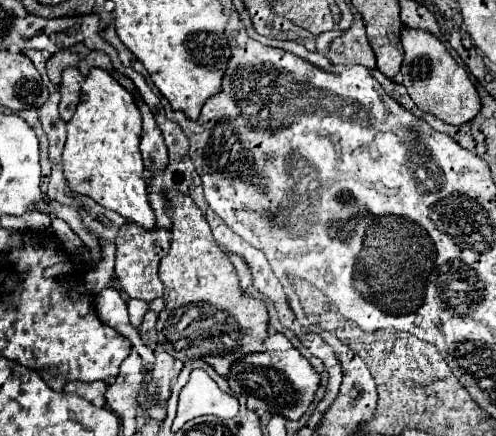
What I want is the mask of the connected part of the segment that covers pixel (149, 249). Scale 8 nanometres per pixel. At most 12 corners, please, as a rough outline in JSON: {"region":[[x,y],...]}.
{"region":[[120,227],[114,272],[128,297],[164,295],[166,229]]}

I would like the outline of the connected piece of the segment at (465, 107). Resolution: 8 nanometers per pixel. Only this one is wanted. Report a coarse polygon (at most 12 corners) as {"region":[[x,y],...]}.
{"region":[[402,31],[402,85],[448,125],[472,121],[480,97],[428,31]]}

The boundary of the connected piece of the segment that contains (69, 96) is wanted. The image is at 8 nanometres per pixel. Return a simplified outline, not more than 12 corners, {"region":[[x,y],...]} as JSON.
{"region":[[76,67],[62,71],[58,111],[64,121],[76,111],[84,77]]}

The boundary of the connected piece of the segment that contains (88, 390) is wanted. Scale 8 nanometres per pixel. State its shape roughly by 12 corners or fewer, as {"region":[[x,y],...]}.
{"region":[[70,381],[66,393],[104,407],[108,383]]}

